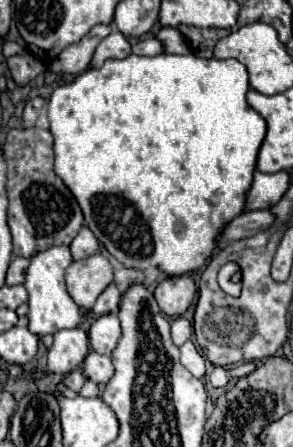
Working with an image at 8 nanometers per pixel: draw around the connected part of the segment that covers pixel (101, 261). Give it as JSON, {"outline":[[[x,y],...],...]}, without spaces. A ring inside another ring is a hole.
{"outline":[[[100,253],[74,261],[66,269],[66,285],[70,297],[82,309],[92,309],[98,295],[112,283],[112,265]]]}

